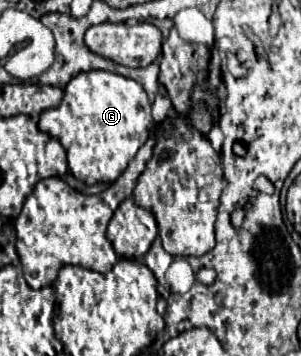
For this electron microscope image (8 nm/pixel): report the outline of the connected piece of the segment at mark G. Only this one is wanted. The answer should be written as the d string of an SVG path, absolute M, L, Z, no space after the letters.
M110 71L78 73L56 109L40 113L38 127L58 139L68 153L70 173L86 185L114 183L154 131L150 99L140 83Z

